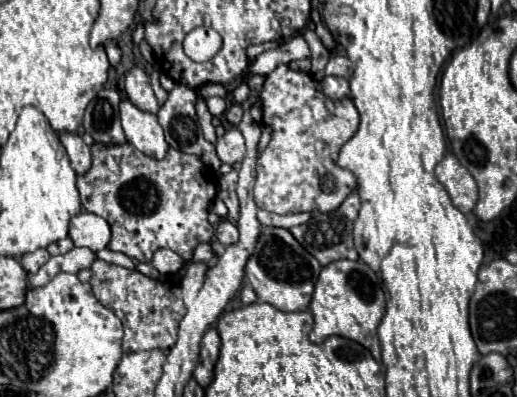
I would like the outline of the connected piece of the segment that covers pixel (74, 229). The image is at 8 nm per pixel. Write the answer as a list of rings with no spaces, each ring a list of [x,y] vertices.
[[[80,212],[74,218],[70,218],[70,238],[74,246],[98,252],[110,242],[110,226],[104,218],[96,214]]]

